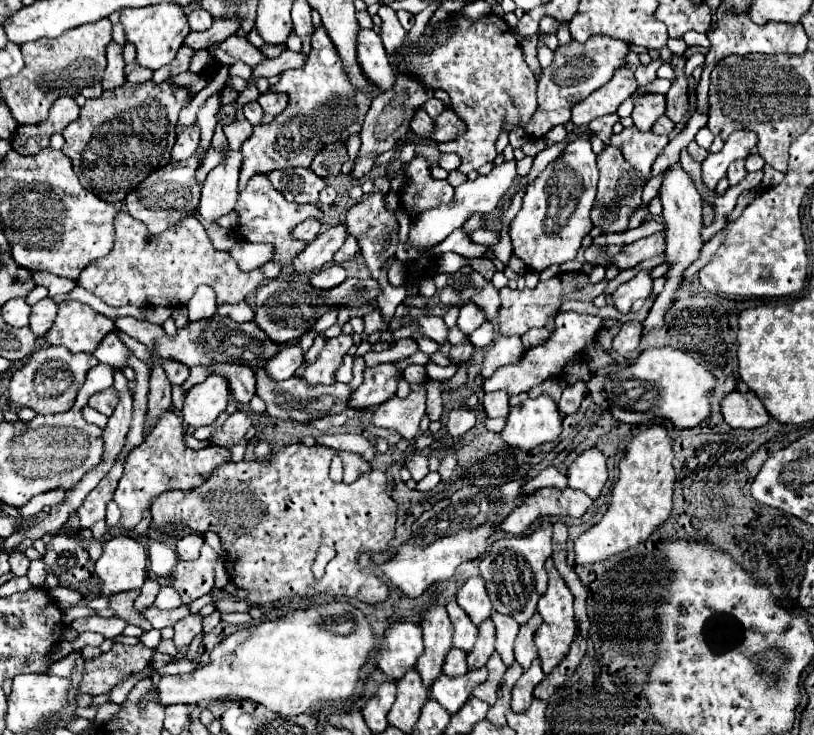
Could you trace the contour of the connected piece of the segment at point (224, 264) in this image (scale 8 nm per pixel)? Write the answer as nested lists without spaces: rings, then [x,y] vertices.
[[[122,210],[116,218],[116,244],[114,250],[86,268],[76,280],[78,286],[98,296],[108,306],[184,306],[192,298],[194,290],[202,284],[212,286],[218,296],[218,304],[238,304],[248,292],[264,284],[260,270],[242,272],[228,252],[218,252],[204,226],[194,214],[186,216],[182,224],[166,228],[158,236],[150,236],[144,223],[134,220]]]

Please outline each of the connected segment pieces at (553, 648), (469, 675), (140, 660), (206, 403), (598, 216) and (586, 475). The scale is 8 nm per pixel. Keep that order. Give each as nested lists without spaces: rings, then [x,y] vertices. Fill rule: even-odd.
[[[552,558],[546,560],[546,572],[548,572],[548,590],[538,600],[538,612],[542,614],[544,622],[536,630],[534,642],[536,642],[538,654],[542,658],[542,670],[544,670],[544,674],[550,674],[552,668],[556,664],[560,664],[560,660],[566,656],[566,652],[576,636],[576,620],[574,620],[574,610],[572,610],[572,592],[566,588],[562,576],[554,568]]]
[[[486,668],[468,670],[464,676],[438,676],[430,688],[430,698],[440,702],[450,714],[458,712],[470,698],[472,690],[486,680]]]
[[[142,642],[134,646],[114,644],[110,652],[102,652],[100,656],[84,662],[78,694],[106,694],[128,676],[142,672],[150,664],[150,660],[152,650]]]
[[[210,374],[202,384],[196,384],[182,408],[182,418],[188,426],[200,428],[212,424],[228,406],[230,400],[230,384],[224,376]]]
[[[614,146],[604,148],[598,154],[598,168],[600,168],[600,182],[598,182],[598,194],[596,194],[596,202],[592,208],[592,222],[594,226],[602,228],[604,232],[624,232],[628,226],[628,216],[632,210],[636,210],[642,204],[642,186],[644,180],[642,176],[638,176],[638,172],[624,160],[622,152]],[[618,192],[630,192],[620,196]]]
[[[586,448],[568,466],[568,486],[584,490],[590,498],[598,498],[600,490],[608,480],[606,458],[598,448]]]

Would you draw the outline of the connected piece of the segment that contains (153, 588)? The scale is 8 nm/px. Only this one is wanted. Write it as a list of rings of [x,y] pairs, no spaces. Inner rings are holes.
[[[146,578],[144,584],[142,584],[142,588],[140,588],[140,594],[138,594],[136,602],[134,602],[134,608],[142,614],[154,602],[158,590],[160,590],[160,582],[156,578]]]

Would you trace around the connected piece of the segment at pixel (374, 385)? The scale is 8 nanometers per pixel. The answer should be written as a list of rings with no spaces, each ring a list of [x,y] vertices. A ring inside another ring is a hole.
[[[390,362],[366,368],[364,382],[350,394],[350,408],[374,408],[396,394],[396,384],[402,378],[398,368]]]

